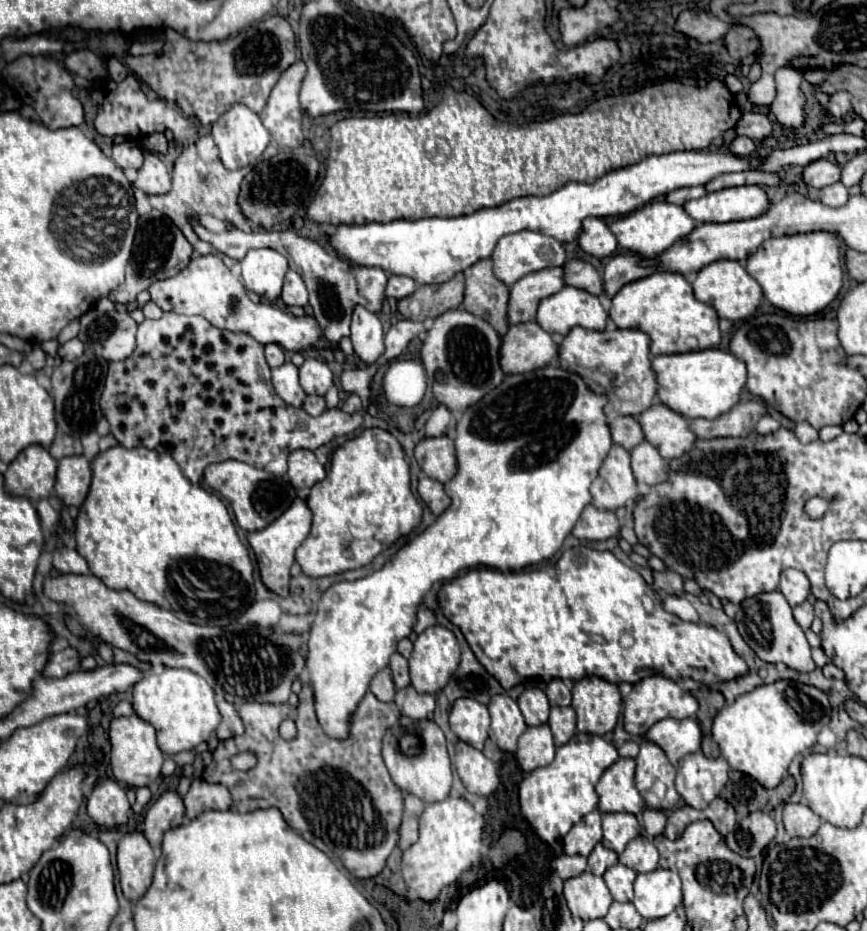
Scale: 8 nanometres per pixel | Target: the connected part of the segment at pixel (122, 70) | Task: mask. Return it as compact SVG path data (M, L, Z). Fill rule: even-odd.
M110 57L108 59L108 73L110 73L110 79L118 83L118 81L122 81L128 75L128 67L120 59Z

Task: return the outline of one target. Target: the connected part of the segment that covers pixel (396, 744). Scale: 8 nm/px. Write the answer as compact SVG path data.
M400 717L396 725L386 729L382 739L382 757L392 781L402 791L416 793L416 797L420 797L424 803L442 801L448 797L452 785L452 767L446 751L446 737L432 719L412 721L408 717Z

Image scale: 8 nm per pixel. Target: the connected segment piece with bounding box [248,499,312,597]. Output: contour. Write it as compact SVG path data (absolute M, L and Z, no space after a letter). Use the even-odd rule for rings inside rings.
M296 499L294 505L290 509L286 509L276 521L272 521L272 525L268 525L262 531L254 531L248 533L248 543L256 555L258 567L260 567L260 577L266 589L270 589L272 593L280 595L280 597L288 597L288 583L290 583L290 567L294 563L294 553L300 547L300 543L308 537L310 533L310 523L312 523L312 513L306 505L306 501ZM264 557L270 563L264 563Z

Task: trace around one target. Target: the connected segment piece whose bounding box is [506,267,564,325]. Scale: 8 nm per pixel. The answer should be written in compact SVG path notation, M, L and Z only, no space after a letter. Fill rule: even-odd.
M562 267L542 269L518 279L510 287L510 299L508 299L508 311L506 311L508 325L534 321L538 303L544 297L558 293L562 287L564 287Z

